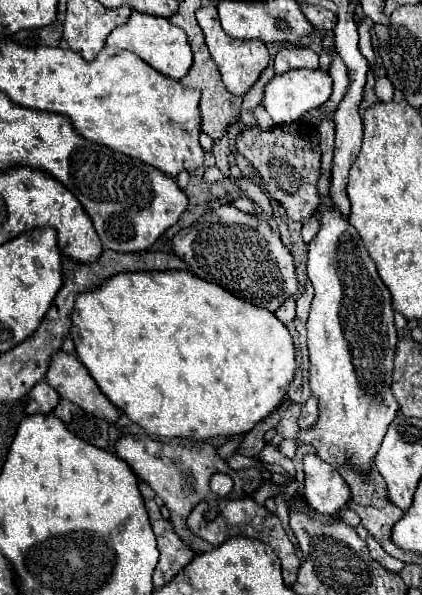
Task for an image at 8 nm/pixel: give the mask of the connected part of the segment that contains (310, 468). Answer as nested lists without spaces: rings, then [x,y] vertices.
[[[306,454],[304,472],[304,498],[318,514],[334,514],[342,510],[344,504],[350,500],[350,488],[340,472],[334,472],[330,464],[326,464],[320,456]]]

